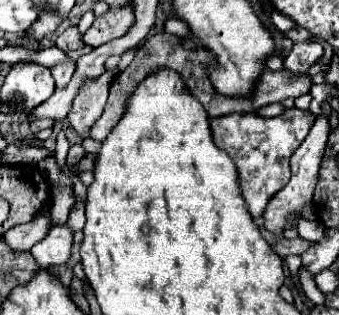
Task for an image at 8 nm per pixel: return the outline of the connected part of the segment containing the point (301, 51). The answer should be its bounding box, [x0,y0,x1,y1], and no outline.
[283,42,323,74]

